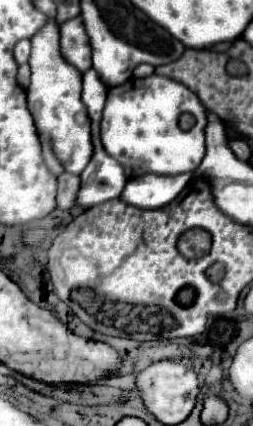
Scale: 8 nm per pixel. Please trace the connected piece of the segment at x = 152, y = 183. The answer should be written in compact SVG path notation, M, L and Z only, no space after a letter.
M193 172L175 176L145 174L135 180L128 180L121 198L137 208L159 208L175 200L179 192L185 188L185 184L191 180L191 176Z

